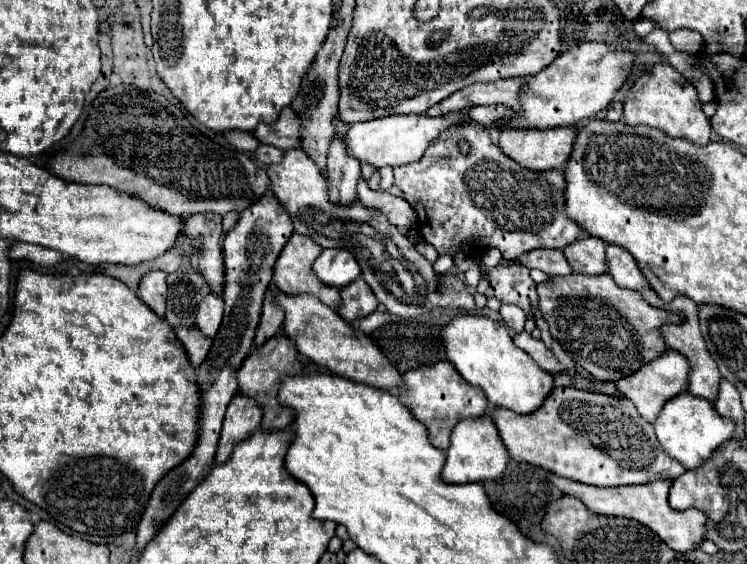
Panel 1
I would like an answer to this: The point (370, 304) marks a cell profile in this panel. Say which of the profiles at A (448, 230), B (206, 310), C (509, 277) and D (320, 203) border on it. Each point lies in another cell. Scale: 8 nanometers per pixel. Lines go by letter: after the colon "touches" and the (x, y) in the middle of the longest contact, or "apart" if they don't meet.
A: apart
B: apart
C: apart
D: touches (371, 290)

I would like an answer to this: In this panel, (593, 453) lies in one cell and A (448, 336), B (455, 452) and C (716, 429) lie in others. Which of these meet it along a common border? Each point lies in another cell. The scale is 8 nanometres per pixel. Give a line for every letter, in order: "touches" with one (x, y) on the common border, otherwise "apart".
A: touches (524, 413)
B: touches (499, 435)
C: touches (664, 450)

